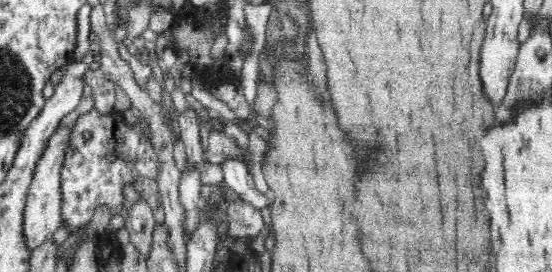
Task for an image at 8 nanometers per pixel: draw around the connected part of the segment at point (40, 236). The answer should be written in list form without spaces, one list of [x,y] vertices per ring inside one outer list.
[[[72,125],[70,127],[58,128],[53,133],[34,171],[34,177],[27,194],[22,227],[25,245],[31,253],[35,247],[43,245],[49,237],[52,237],[53,233],[55,233],[61,225],[61,207],[63,205],[61,164],[65,161],[65,151],[67,151],[67,145],[69,145],[68,137],[71,130]]]

